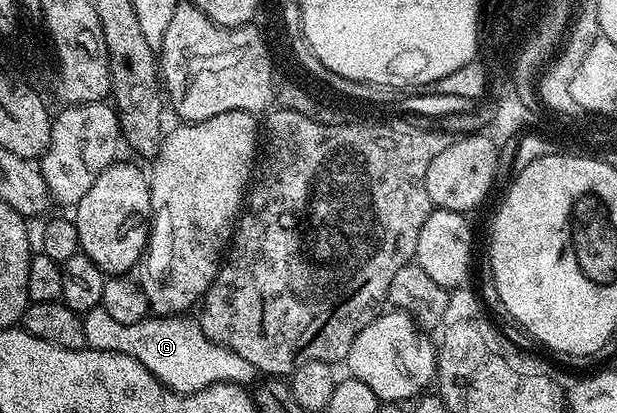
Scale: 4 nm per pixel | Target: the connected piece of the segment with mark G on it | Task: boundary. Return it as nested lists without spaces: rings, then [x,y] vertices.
[[[99,308],[85,311],[82,323],[89,349],[111,350],[134,357],[173,392],[192,394],[218,382],[250,386],[258,378],[254,365],[227,346],[208,340],[201,326],[190,316],[147,316],[136,324],[120,324]]]

